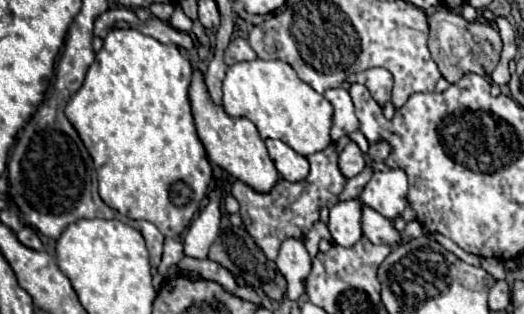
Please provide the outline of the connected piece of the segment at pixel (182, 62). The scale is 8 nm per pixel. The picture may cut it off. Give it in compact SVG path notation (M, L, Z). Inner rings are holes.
M112 29L104 39L102 49L96 53L96 63L90 65L82 87L66 105L68 121L74 125L94 159L102 201L130 219L146 219L154 223L164 233L164 259L156 269L160 277L166 277L168 269L184 257L176 235L190 225L212 181L212 165L196 135L190 113L190 79L192 65L176 45L164 45L138 29Z

